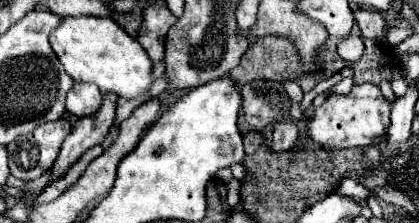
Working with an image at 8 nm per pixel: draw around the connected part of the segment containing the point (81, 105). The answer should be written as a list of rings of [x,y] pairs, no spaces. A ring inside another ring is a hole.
[[[74,83],[66,95],[66,109],[76,117],[88,117],[96,113],[102,103],[102,93],[92,83]]]

